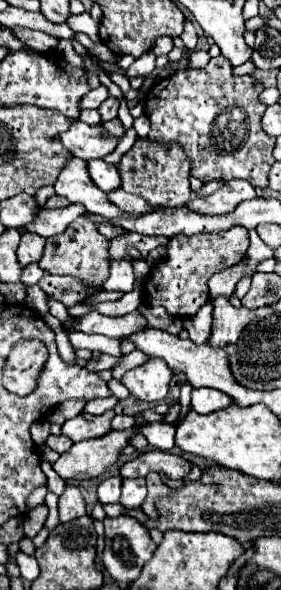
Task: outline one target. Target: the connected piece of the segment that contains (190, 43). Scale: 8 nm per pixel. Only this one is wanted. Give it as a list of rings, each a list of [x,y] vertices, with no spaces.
[[[190,20],[184,22],[184,32],[180,34],[180,38],[182,38],[186,50],[194,50],[194,48],[196,48],[196,40],[198,40],[198,38],[196,38],[196,30],[194,30],[194,26],[192,26]]]

